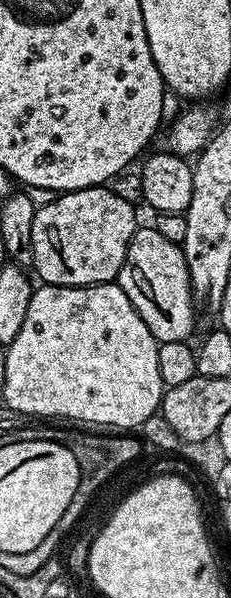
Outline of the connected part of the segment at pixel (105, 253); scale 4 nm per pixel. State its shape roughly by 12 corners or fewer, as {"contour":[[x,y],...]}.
{"contour":[[113,188],[34,214],[47,285],[113,282],[140,221]]}

